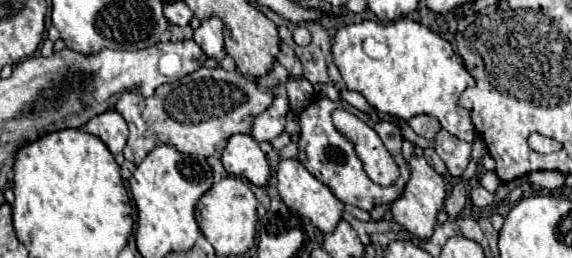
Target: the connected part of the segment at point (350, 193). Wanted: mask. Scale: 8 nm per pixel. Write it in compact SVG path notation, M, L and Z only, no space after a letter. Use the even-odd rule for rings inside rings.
M317 96L309 102L309 106L305 108L305 112L299 116L301 120L301 138L297 142L299 146L299 162L317 178L321 180L325 186L331 188L331 192L343 202L343 204L351 204L351 206L359 206L363 210L371 210L373 206L377 204L391 204L401 192L403 192L403 186L405 182L409 180L409 166L407 162L403 160L401 156L401 144L403 144L403 138L399 134L399 128L397 124L391 124L391 122L373 122L367 114L359 112L357 108L341 102L341 100L329 100L327 96ZM335 108L343 108L343 110L349 110L353 112L357 118L361 118L365 124L373 126L373 130L379 134L379 138L383 140L385 148L389 150L389 154L393 156L395 164L399 166L399 178L383 188L383 186L377 186L373 184L367 176L365 176L365 170L361 166L361 160L355 156L355 150L353 150L353 144L349 144L349 140L345 140L333 126L331 122L331 112Z

